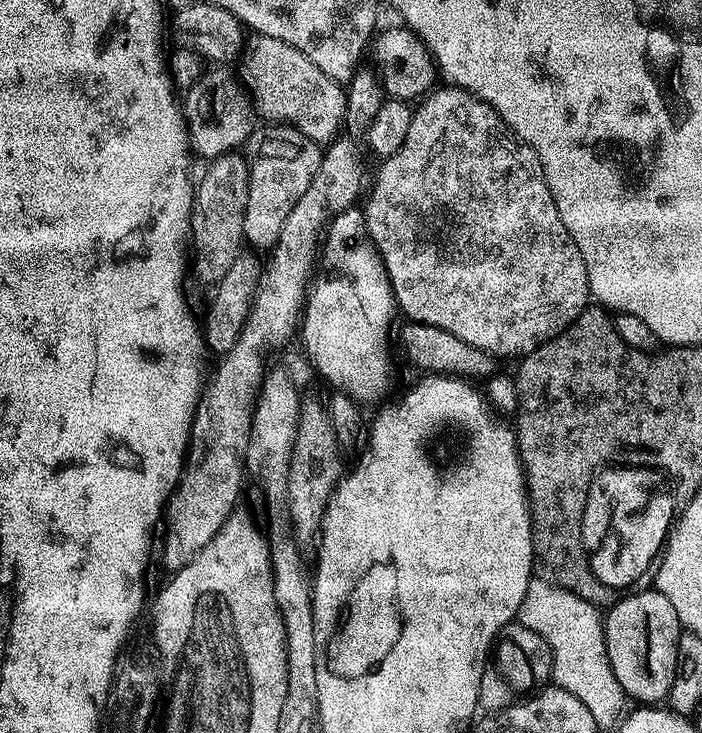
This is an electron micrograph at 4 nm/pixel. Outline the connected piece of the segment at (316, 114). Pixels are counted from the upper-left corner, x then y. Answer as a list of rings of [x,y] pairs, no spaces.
[[[256,36],[253,41],[252,48],[245,47],[239,57],[238,79],[244,91],[250,94],[255,115],[259,119],[261,116],[264,122],[287,124],[289,128],[296,128],[317,142],[331,142],[341,135],[348,101],[341,81],[330,78],[325,72],[318,70],[318,66],[314,66],[314,62],[310,62],[310,58],[306,58],[306,54],[302,54],[302,50],[298,50],[278,38]]]

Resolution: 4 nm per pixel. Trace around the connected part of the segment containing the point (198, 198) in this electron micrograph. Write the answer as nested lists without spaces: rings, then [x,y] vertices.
[[[229,154],[215,157],[212,164],[194,188],[192,197],[192,222],[190,225],[190,268],[196,271],[196,276],[204,284],[216,286],[222,278],[230,271],[230,266],[242,255],[245,247],[244,223],[246,222],[246,198],[248,197],[248,178],[250,175],[250,164],[240,154]]]

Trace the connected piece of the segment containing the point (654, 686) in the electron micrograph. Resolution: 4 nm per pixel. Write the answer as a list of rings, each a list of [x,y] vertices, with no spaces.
[[[649,590],[622,598],[611,605],[607,612],[603,617],[606,654],[625,697],[632,699],[633,696],[640,700],[636,702],[644,706],[663,701],[674,682],[678,638],[682,631],[670,598],[661,592]]]

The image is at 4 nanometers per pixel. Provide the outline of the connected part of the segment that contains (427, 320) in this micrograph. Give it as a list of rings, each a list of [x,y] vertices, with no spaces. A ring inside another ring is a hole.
[[[437,87],[415,105],[406,142],[402,142],[400,149],[381,164],[384,165],[377,170],[376,181],[373,184],[371,181],[370,191],[367,193],[368,205],[363,205],[362,211],[370,238],[386,266],[396,307],[401,313],[408,315],[409,321],[438,326],[454,334],[454,338],[462,338],[462,342],[488,353],[493,358],[523,358],[550,338],[557,336],[563,328],[568,328],[578,318],[578,314],[582,314],[584,309],[589,307],[586,262],[582,262],[582,250],[578,250],[576,240],[570,238],[562,222],[562,214],[558,214],[558,206],[554,206],[554,198],[550,194],[550,186],[544,177],[538,154],[504,123],[503,118],[489,104],[460,88]]]

